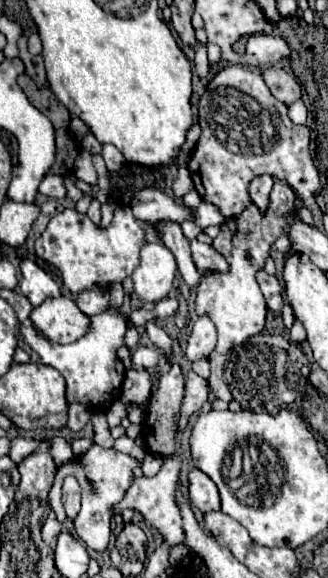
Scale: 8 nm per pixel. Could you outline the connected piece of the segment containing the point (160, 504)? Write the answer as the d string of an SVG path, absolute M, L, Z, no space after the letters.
M172 455L166 457L162 469L158 475L154 477L140 477L136 479L130 489L126 491L126 497L118 503L120 505L120 513L124 509L134 509L140 511L142 517L160 531L160 535L164 537L164 541L170 545L170 549L178 543L184 541L184 529L182 529L182 515L180 515L180 507L176 503L176 485L178 485L178 473L180 473L180 461Z

